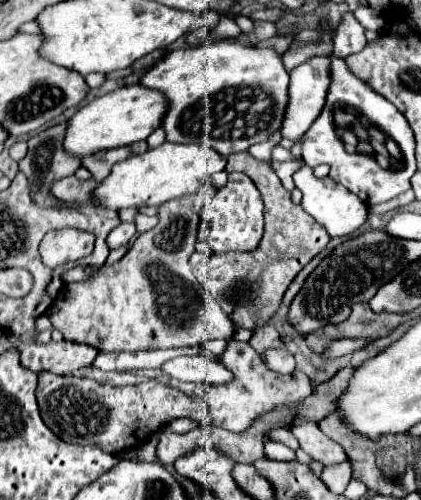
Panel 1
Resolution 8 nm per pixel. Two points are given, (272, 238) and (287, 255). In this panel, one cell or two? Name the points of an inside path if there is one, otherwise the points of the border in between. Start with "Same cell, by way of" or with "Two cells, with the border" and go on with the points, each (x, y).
Same cell, by way of (282, 245)

